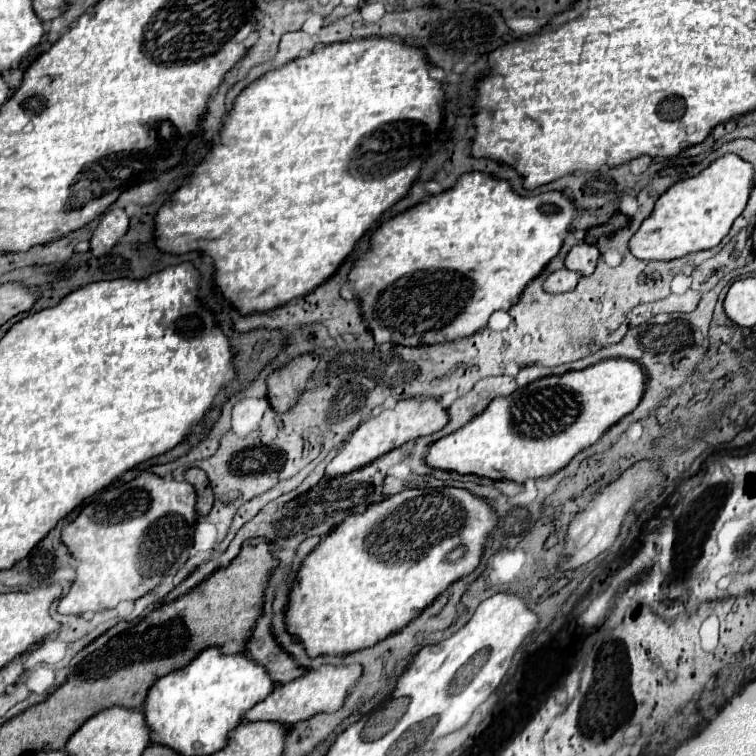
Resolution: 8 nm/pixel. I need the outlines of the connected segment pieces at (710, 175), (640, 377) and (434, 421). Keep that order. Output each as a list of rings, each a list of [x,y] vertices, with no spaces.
[[[723,155],[717,161],[713,161],[699,175],[675,183],[657,199],[653,213],[643,221],[641,229],[631,237],[631,241],[629,241],[631,253],[641,261],[671,261],[671,259],[679,259],[679,257],[695,253],[695,251],[705,251],[705,249],[717,247],[721,243],[721,239],[729,233],[733,221],[743,213],[743,209],[749,201],[749,195],[755,187],[753,175],[755,175],[755,167],[749,161],[741,161],[739,155]]]
[[[615,357],[603,359],[583,371],[567,371],[563,375],[551,375],[529,383],[527,387],[511,393],[509,397],[495,399],[479,417],[473,417],[467,425],[455,433],[435,441],[429,447],[427,463],[437,469],[455,471],[455,473],[473,473],[479,477],[509,479],[515,483],[525,483],[527,479],[553,477],[569,465],[569,461],[579,455],[583,449],[595,445],[605,431],[609,431],[623,415],[629,415],[645,393],[647,373],[643,365],[635,359]]]
[[[405,399],[405,401],[397,401],[397,405],[393,409],[383,409],[377,415],[373,415],[371,419],[367,419],[365,423],[361,423],[351,439],[347,441],[345,447],[339,449],[339,453],[333,457],[333,461],[327,465],[325,469],[325,477],[333,479],[335,475],[347,475],[363,465],[373,463],[375,459],[383,457],[385,453],[401,447],[407,441],[419,439],[423,435],[431,435],[439,429],[443,429],[447,425],[449,417],[447,411],[437,403],[437,399],[425,399],[425,401],[417,401],[417,399]]]

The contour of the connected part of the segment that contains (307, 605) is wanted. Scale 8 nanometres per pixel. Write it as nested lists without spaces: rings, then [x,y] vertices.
[[[457,487],[407,489],[361,515],[347,517],[303,561],[287,607],[289,633],[303,643],[309,657],[347,655],[373,647],[417,619],[449,585],[473,573],[497,523],[499,513],[487,499]]]

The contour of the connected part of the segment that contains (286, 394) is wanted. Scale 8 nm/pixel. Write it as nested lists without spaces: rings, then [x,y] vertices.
[[[315,353],[299,355],[285,369],[279,369],[269,375],[267,399],[277,413],[285,413],[287,409],[293,409],[293,405],[303,395],[303,389],[311,379],[311,373],[317,369],[317,365],[319,365],[319,357]]]

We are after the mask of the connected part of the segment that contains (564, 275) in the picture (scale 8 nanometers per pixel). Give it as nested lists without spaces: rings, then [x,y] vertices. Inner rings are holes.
[[[559,269],[547,277],[543,287],[547,293],[565,293],[565,291],[573,291],[577,287],[579,279],[581,279],[579,273],[569,271],[569,269]]]

